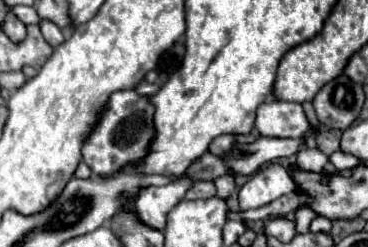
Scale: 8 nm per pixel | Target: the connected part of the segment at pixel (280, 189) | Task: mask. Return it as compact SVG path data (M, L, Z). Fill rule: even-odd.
M267 164L247 178L239 190L239 208L259 208L295 190L295 182L281 164Z

